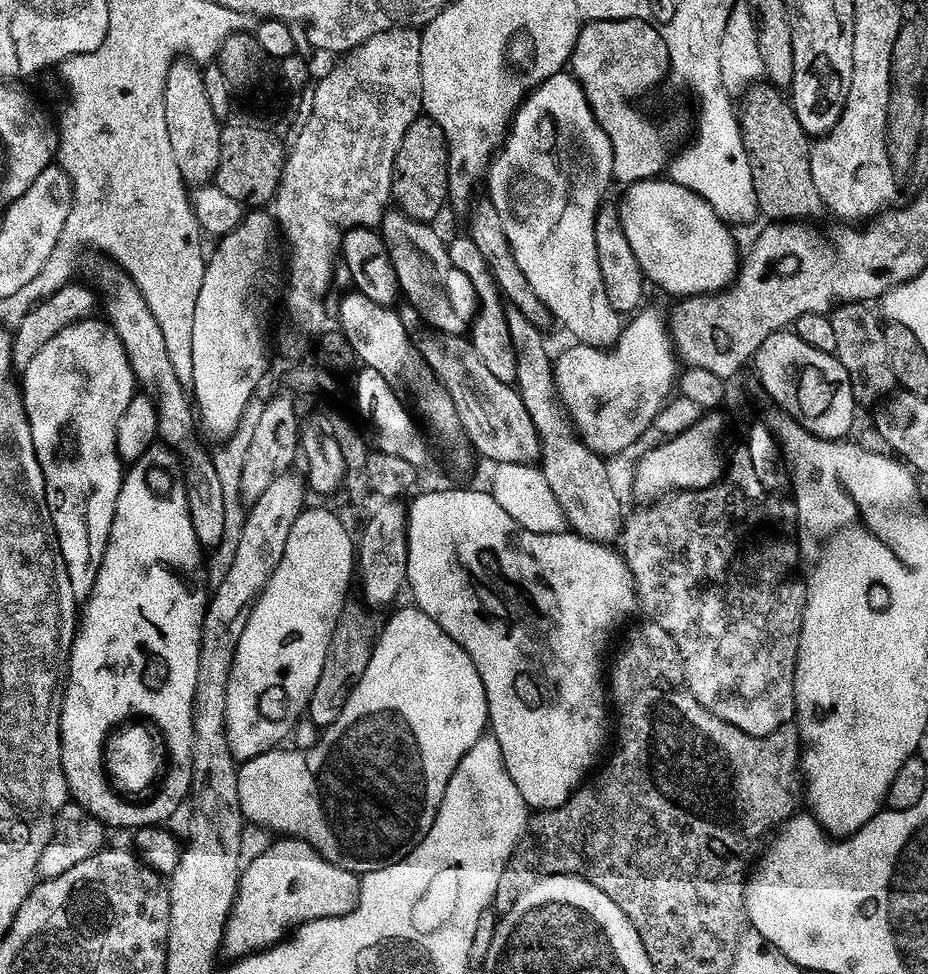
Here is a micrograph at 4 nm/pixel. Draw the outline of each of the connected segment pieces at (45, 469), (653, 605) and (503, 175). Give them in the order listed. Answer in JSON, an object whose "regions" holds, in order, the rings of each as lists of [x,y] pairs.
{"regions":[[[[96,319],[66,326],[22,368],[24,409],[44,479],[43,507],[64,561],[68,588],[80,602],[92,593],[108,545],[122,479],[122,461],[116,452],[118,418],[137,387],[118,334],[111,324]]],[[[740,446],[732,452],[732,460],[727,465],[722,479],[711,484],[709,488],[690,488],[687,490],[677,490],[669,492],[651,502],[640,506],[637,512],[630,511],[623,521],[622,555],[628,564],[628,569],[632,575],[632,581],[636,587],[636,599],[639,607],[644,608],[644,616],[651,618],[662,630],[674,638],[678,646],[678,654],[684,661],[684,681],[688,683],[690,694],[710,710],[718,718],[722,718],[730,726],[742,730],[751,736],[765,736],[778,726],[789,723],[795,717],[796,703],[794,702],[794,670],[796,669],[796,651],[798,650],[798,638],[800,637],[800,627],[802,626],[802,614],[806,606],[806,584],[802,575],[802,557],[800,555],[800,545],[795,539],[788,535],[793,535],[794,520],[788,516],[752,516],[752,512],[760,512],[764,508],[764,503],[768,500],[769,493],[758,482],[758,474],[754,474],[754,466],[750,466],[750,454],[747,447]]],[[[565,70],[554,74],[549,80],[542,82],[524,97],[520,107],[516,110],[515,116],[512,117],[508,134],[504,137],[504,143],[496,149],[492,159],[488,161],[486,184],[487,180],[487,199],[494,204],[494,208],[501,218],[502,229],[505,230],[506,240],[512,247],[514,260],[518,264],[518,269],[522,270],[522,274],[525,275],[530,290],[548,308],[553,321],[556,324],[560,323],[573,336],[571,338],[573,341],[588,344],[591,348],[611,348],[620,336],[622,316],[621,313],[614,310],[614,306],[610,306],[610,301],[606,298],[606,288],[602,286],[602,272],[598,270],[598,250],[594,250],[594,222],[596,221],[596,212],[606,200],[604,191],[607,190],[608,183],[611,185],[614,180],[612,174],[612,147],[610,146],[610,138],[606,138],[602,126],[598,126],[598,122],[586,102],[586,94],[582,90],[582,86],[576,81],[571,71]]]]}

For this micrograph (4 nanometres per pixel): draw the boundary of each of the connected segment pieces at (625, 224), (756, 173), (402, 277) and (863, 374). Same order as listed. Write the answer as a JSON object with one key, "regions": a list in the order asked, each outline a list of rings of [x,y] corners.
{"regions":[[[[669,178],[635,180],[623,192],[624,201],[618,204],[622,230],[649,285],[657,284],[662,291],[669,292],[675,298],[683,298],[723,292],[736,279],[738,252],[736,256],[736,240],[731,232],[733,229],[698,194]]],[[[757,82],[739,97],[741,138],[749,156],[759,215],[768,222],[804,222],[809,219],[807,216],[822,212],[814,180],[810,178],[810,139],[800,125],[801,117],[779,94],[769,83]]],[[[399,210],[385,211],[380,223],[380,235],[386,243],[386,251],[396,272],[399,291],[409,304],[430,326],[445,335],[465,335],[477,317],[477,301],[468,276],[452,264],[445,239],[432,228],[433,225],[410,219]]],[[[864,302],[842,304],[832,309],[828,321],[830,326],[834,326],[835,355],[848,371],[853,389],[858,390],[859,399],[880,402],[897,387],[897,382],[881,325],[875,324],[876,316],[868,308],[871,307]]]]}

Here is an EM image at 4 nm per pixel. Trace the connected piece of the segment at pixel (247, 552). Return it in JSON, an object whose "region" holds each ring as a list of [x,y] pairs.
{"region":[[[295,471],[282,472],[263,491],[262,496],[247,509],[244,525],[236,536],[236,549],[232,561],[224,572],[224,581],[211,593],[208,607],[204,609],[204,625],[200,636],[232,636],[232,644],[238,646],[242,630],[248,621],[248,611],[268,584],[272,571],[284,553],[286,538],[305,507],[304,492],[306,480],[303,475],[295,476]]]}

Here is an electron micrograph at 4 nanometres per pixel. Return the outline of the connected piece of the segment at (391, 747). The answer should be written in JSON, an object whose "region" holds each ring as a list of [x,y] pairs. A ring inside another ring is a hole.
{"region":[[[415,606],[400,608],[385,624],[383,621],[366,670],[360,679],[352,685],[347,700],[340,708],[338,718],[334,718],[332,725],[319,733],[320,741],[313,748],[308,748],[305,752],[287,752],[287,747],[277,746],[268,752],[245,760],[239,765],[237,796],[241,814],[245,821],[259,824],[273,833],[306,841],[326,862],[330,862],[342,870],[357,874],[373,872],[405,855],[424,839],[440,808],[453,770],[458,766],[460,759],[471,750],[474,742],[478,742],[481,736],[485,735],[488,727],[486,690],[482,686],[482,678],[478,678],[478,670],[474,666],[470,654],[466,654],[466,650],[457,640],[450,638],[450,634],[446,634],[446,630],[442,630],[442,626],[438,626],[438,622],[434,622],[434,618],[430,618],[419,608]]]}

